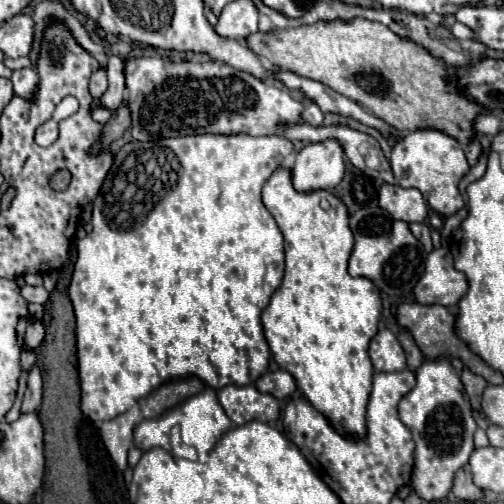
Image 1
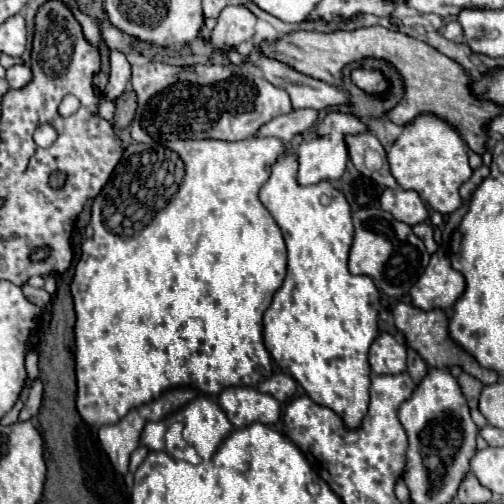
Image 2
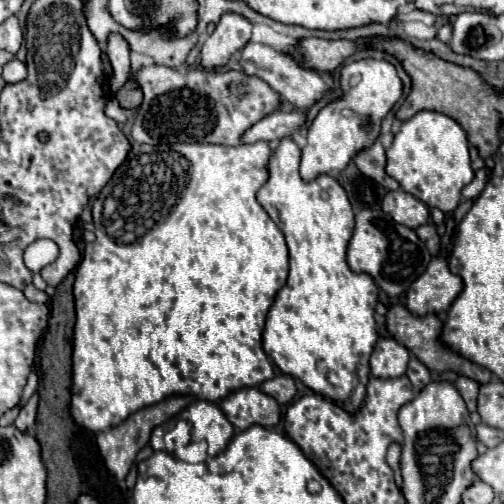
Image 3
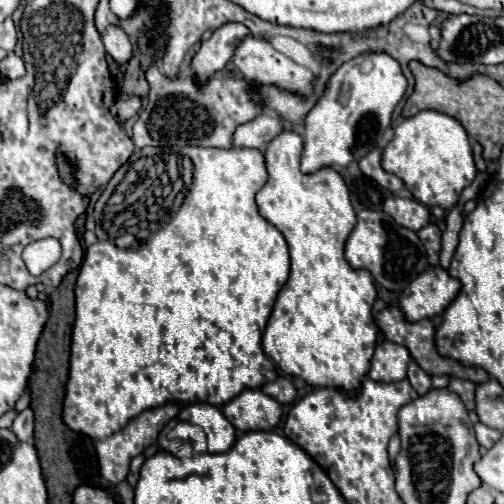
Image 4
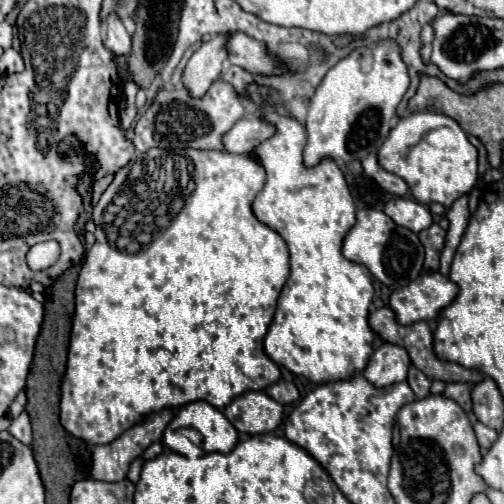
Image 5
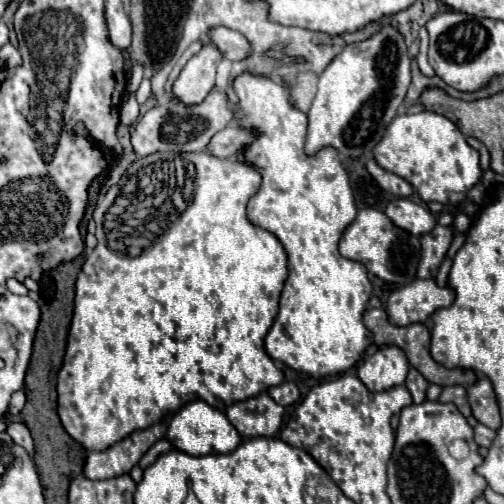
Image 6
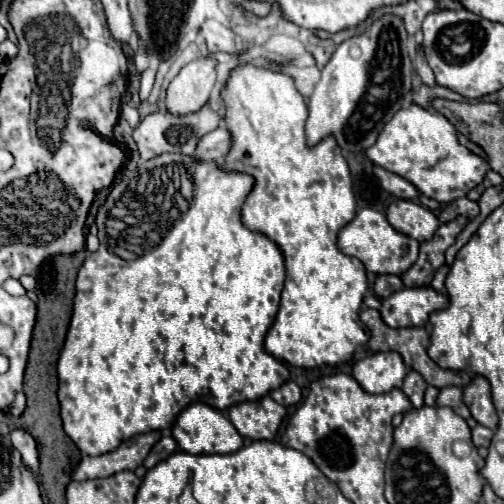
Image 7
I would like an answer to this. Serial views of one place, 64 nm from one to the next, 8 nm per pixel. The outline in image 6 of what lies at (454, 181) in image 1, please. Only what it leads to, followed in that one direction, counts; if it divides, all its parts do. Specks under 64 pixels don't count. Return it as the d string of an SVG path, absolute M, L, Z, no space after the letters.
M436 112L402 114L392 120L388 132L374 148L374 160L388 172L402 176L422 202L440 202L448 208L462 202L470 188L478 184L482 170L478 164L478 150L474 150L458 126Z

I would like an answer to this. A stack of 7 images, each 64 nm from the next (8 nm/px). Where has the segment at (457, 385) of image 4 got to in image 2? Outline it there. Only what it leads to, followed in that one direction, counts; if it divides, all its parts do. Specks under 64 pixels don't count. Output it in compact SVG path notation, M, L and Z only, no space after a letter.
M462 372L458 376L458 384L460 384L460 388L462 388L462 392L464 392L466 400L468 400L468 406L478 408L478 398L480 398L480 392L482 392L484 384L480 380L476 380L474 376L466 374L466 372Z

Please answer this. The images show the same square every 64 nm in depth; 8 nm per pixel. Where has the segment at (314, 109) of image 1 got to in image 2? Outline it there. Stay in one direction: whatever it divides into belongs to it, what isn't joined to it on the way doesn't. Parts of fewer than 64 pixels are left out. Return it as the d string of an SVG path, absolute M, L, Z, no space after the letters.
M300 108L300 110L294 110L290 114L270 120L268 124L264 124L260 128L258 136L276 136L288 144L296 134L312 130L316 126L316 122L318 122L318 110Z

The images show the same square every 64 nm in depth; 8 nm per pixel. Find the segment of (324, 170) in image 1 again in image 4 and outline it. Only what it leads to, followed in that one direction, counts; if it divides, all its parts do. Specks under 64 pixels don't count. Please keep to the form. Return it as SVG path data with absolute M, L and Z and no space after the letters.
M364 54L344 62L330 78L328 90L322 94L314 110L306 116L304 128L304 152L302 152L302 166L304 174L312 174L320 168L334 168L334 166L348 166L352 160L360 160L372 148L382 144L382 136L390 126L390 116L396 104L402 100L406 92L406 78L402 76L400 64L390 58L388 54Z

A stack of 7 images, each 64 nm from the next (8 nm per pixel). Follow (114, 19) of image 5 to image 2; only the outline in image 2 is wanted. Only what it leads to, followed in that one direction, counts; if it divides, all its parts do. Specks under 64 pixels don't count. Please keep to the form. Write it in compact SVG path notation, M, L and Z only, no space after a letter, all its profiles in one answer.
M114 50L110 54L110 80L102 96L112 102L118 100L126 92L128 82L130 82L130 64L122 52Z

